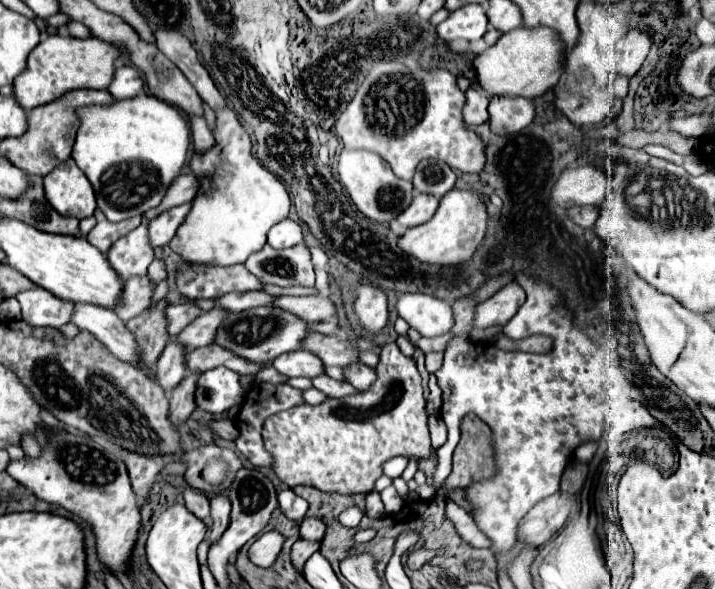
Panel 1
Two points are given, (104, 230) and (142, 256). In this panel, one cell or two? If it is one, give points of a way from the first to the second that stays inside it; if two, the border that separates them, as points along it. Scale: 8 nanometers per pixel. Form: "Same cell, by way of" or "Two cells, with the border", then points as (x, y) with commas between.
Two cells, with the border (106, 254), (119, 238), (138, 228), (143, 218)

